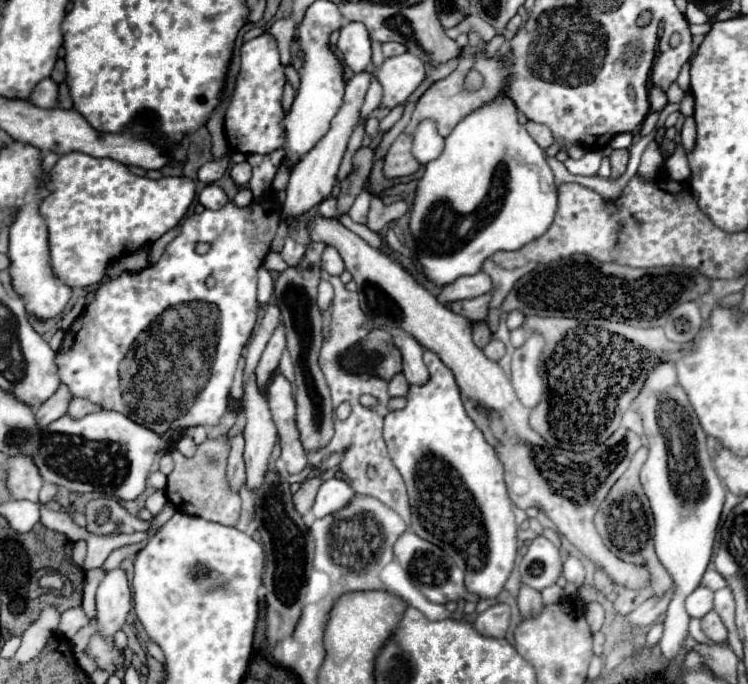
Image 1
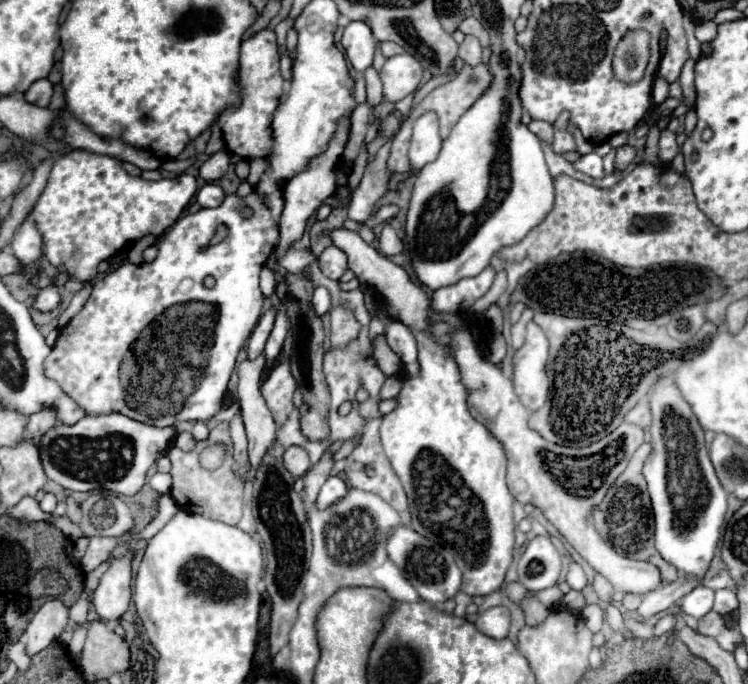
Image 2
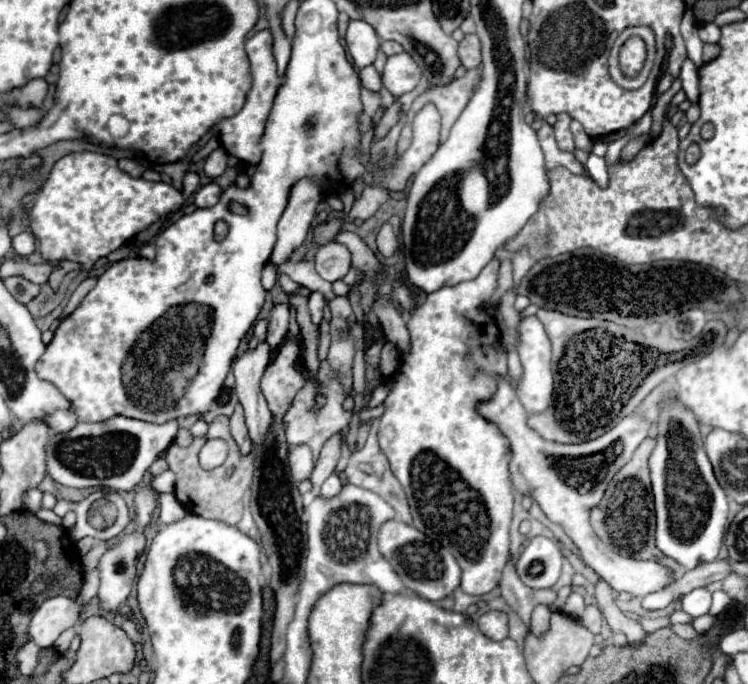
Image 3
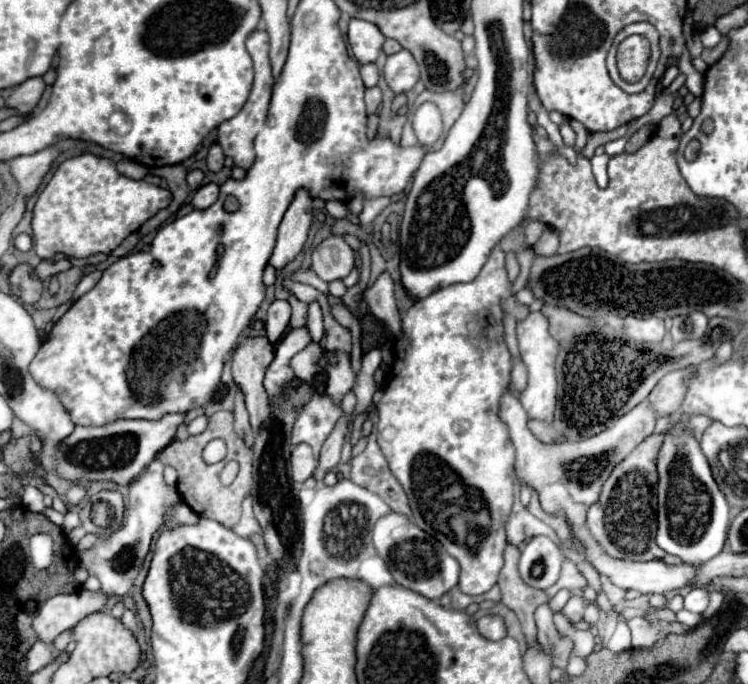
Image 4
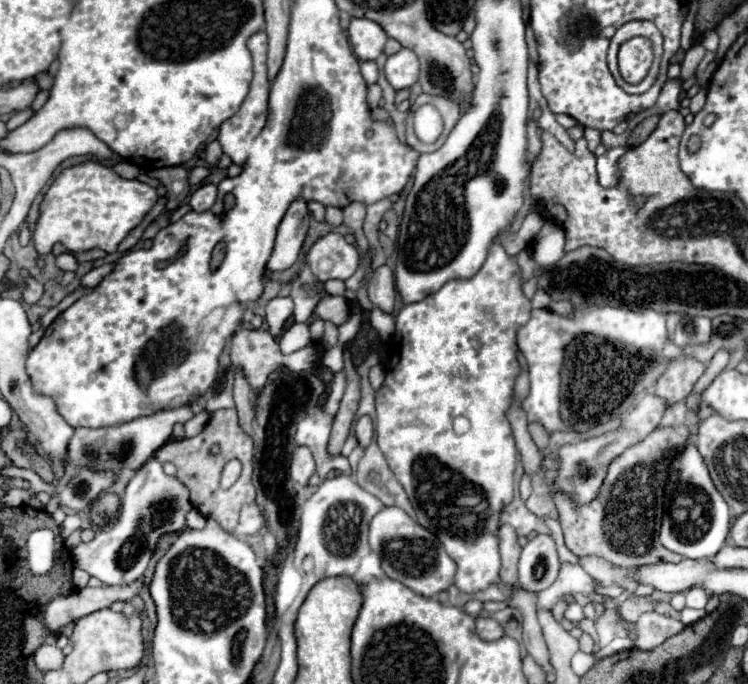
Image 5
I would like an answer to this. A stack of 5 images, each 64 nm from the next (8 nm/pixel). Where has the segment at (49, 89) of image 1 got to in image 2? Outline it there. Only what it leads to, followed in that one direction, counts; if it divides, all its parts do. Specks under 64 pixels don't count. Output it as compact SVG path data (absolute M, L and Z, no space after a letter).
M36 80L26 92L24 92L24 100L36 106L48 106L52 98L52 84L48 80Z

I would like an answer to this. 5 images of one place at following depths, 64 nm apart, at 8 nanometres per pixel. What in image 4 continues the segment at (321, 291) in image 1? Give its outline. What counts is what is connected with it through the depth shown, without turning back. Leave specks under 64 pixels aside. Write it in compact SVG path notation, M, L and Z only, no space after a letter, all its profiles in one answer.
M318 302L310 304L310 314L308 314L308 330L312 336L312 342L320 342L324 336L324 324L322 324L322 310Z

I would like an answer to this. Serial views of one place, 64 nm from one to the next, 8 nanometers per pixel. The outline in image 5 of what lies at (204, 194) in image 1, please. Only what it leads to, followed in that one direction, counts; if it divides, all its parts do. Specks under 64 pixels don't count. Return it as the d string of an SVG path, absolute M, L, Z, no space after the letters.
M204 184L204 186L194 190L188 204L192 206L194 212L206 212L214 206L214 202L216 202L216 186L214 184Z

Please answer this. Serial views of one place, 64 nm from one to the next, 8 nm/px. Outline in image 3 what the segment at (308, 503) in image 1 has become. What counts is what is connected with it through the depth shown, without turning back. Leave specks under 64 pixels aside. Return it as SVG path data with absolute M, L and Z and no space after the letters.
M334 434L332 438L328 438L328 442L324 444L322 452L320 452L320 458L314 466L314 472L310 476L312 484L314 484L314 492L320 494L320 486L322 482L334 472L336 464L338 464L338 458L340 458L340 444L342 444L342 434Z

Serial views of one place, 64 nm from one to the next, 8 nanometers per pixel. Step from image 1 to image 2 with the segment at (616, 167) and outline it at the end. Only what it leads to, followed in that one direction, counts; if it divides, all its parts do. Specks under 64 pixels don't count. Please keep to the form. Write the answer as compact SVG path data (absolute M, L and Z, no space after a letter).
M626 144L626 146L618 148L618 152L616 152L616 170L624 170L634 158L636 158L636 148L634 146Z

